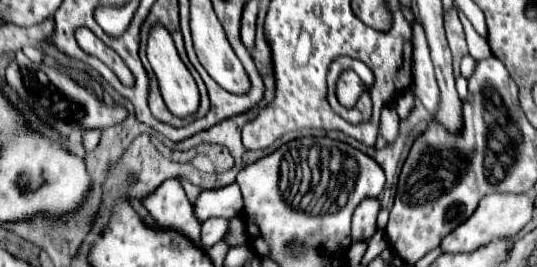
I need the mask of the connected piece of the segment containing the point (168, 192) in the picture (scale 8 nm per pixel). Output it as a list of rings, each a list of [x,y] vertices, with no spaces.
[[[177,178],[165,180],[151,196],[145,198],[147,210],[161,224],[161,228],[171,228],[187,236],[197,248],[203,248],[201,242],[201,222],[195,216],[193,204],[189,202],[181,182]]]

